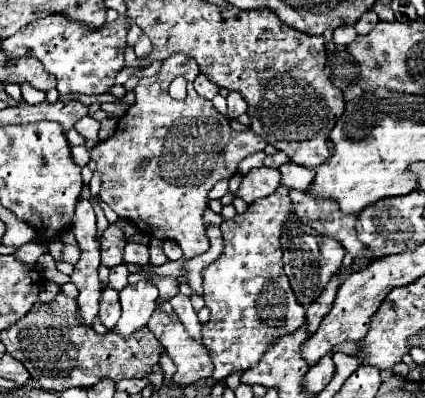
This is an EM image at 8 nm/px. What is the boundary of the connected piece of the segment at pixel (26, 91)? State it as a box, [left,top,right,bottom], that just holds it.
[20,84,46,104]

